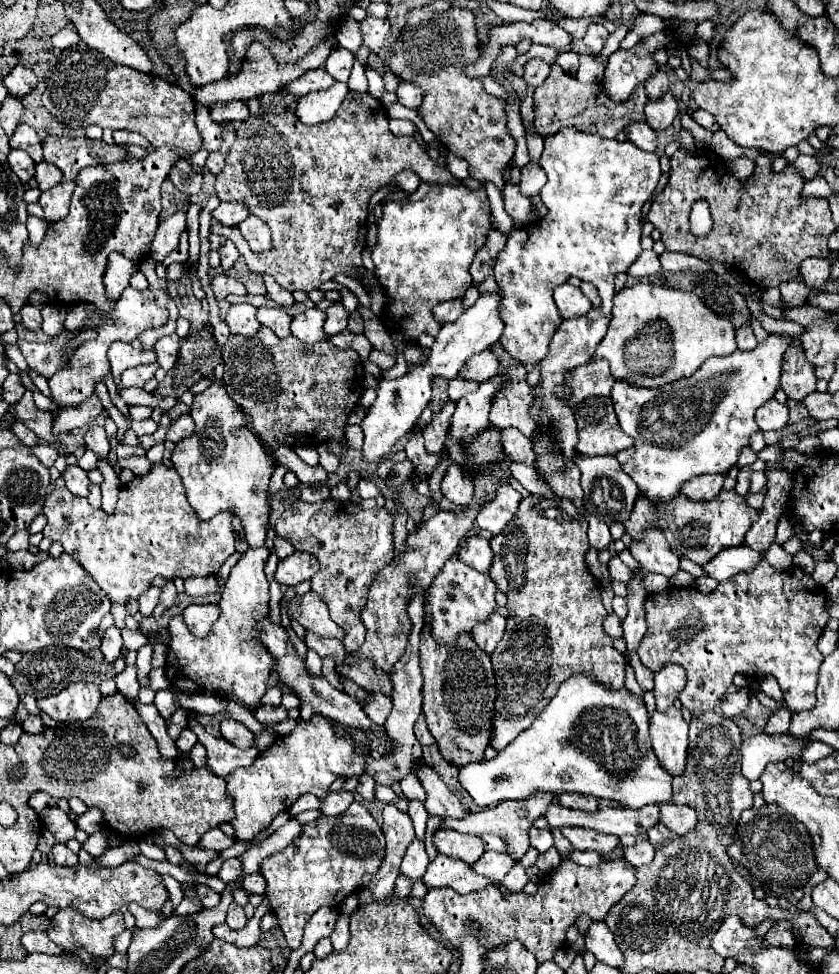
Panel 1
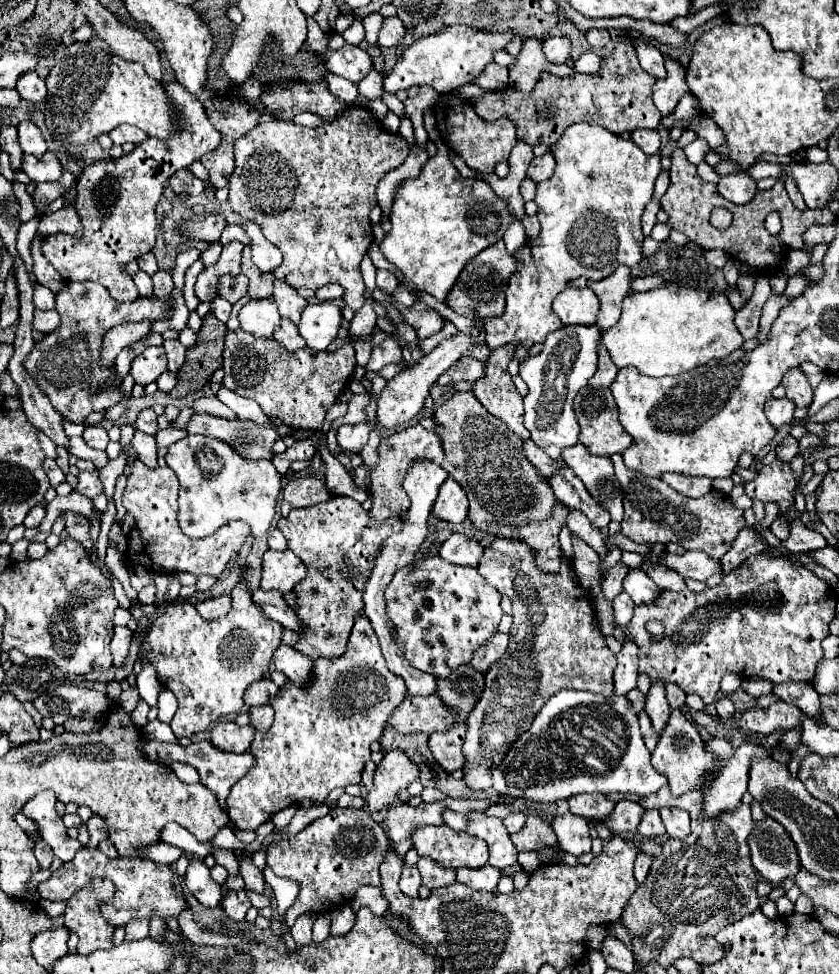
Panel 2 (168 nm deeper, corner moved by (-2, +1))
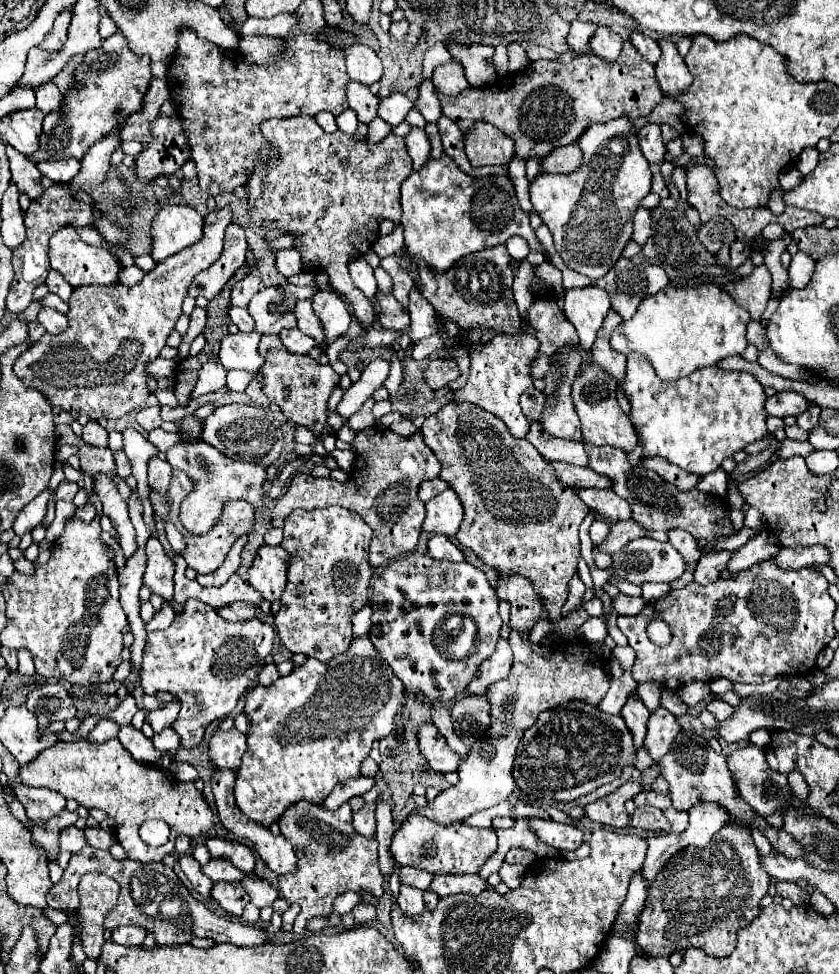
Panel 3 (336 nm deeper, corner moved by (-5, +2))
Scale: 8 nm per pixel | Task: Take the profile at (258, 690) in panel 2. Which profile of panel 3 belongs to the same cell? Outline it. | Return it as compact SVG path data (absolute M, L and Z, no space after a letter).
M272 662L272 664L264 664L264 668L260 670L260 674L258 674L258 684L272 684L272 682L276 682L280 678L280 674L278 674L278 670L276 670L276 664Z

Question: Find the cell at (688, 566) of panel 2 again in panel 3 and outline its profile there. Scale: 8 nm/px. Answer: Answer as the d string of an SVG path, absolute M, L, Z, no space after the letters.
M644 536L644 538L628 542L622 550L612 554L610 568L612 568L612 576L640 586L644 582L672 582L682 576L686 564L684 564L682 556L678 554L678 550L672 548L670 542L658 542L654 538Z

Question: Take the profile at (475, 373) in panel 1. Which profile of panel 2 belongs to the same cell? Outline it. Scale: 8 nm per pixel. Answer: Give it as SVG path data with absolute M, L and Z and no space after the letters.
M467 355L467 357L459 359L459 363L455 363L455 367L451 367L451 371L445 371L439 377L439 385L453 385L457 381L475 383L483 375L485 375L485 363Z

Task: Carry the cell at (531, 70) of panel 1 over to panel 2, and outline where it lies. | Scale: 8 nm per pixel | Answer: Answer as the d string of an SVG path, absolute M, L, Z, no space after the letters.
M547 37L543 41L543 53L549 63L565 63L571 53L571 45L565 37Z

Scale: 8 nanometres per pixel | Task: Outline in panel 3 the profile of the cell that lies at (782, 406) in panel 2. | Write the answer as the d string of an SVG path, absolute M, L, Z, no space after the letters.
M780 390L766 400L766 412L778 418L798 416L804 410L808 410L808 406L810 406L810 400L794 390Z

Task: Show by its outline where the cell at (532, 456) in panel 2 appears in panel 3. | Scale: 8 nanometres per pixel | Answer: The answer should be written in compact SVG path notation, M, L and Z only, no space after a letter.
M550 462L550 466L554 466L558 478L562 478L562 482L570 484L572 488L612 488L612 480L586 468L586 466L570 466L564 462Z

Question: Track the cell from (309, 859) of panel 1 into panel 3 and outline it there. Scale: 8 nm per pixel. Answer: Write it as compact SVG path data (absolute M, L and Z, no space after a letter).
M306 800L290 804L278 818L280 832L292 842L298 856L298 874L280 876L282 896L302 908L292 928L296 934L304 934L312 918L328 918L338 894L346 890L370 892L376 898L384 894L384 876L378 868L378 844L374 838L362 838L352 828L350 818L352 810L348 802L332 812Z

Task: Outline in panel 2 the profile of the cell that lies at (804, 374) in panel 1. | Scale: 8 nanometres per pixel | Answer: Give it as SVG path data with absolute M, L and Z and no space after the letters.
M793 367L783 377L783 387L787 391L787 399L791 399L797 407L807 407L813 401L813 389L799 367Z

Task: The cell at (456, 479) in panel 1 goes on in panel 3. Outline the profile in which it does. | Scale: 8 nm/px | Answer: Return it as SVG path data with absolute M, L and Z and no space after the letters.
M448 488L426 502L426 518L424 518L422 530L428 534L454 536L462 522L462 516L464 516L464 510L458 502L458 496L454 494L454 490Z

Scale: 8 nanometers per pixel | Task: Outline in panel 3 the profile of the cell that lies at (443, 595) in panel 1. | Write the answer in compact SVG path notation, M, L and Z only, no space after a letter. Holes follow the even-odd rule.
M404 554L370 580L370 608L372 628L368 636L378 656L388 662L406 692L420 692L432 704L456 702L482 660L494 652L500 638L498 596L486 574L468 562L434 560L428 554ZM450 614L470 616L478 624L478 650L474 654L462 659L441 654L444 650L436 645L436 639Z

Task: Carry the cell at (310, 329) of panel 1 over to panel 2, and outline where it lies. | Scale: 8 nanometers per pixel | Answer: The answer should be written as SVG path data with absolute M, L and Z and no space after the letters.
M335 303L307 305L301 321L299 335L307 341L307 347L323 351L337 337L341 327L341 309Z

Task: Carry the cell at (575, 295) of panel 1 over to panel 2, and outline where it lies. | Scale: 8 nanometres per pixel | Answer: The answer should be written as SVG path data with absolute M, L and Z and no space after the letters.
M567 287L553 301L553 311L565 325L591 325L595 323L599 301L589 287Z

